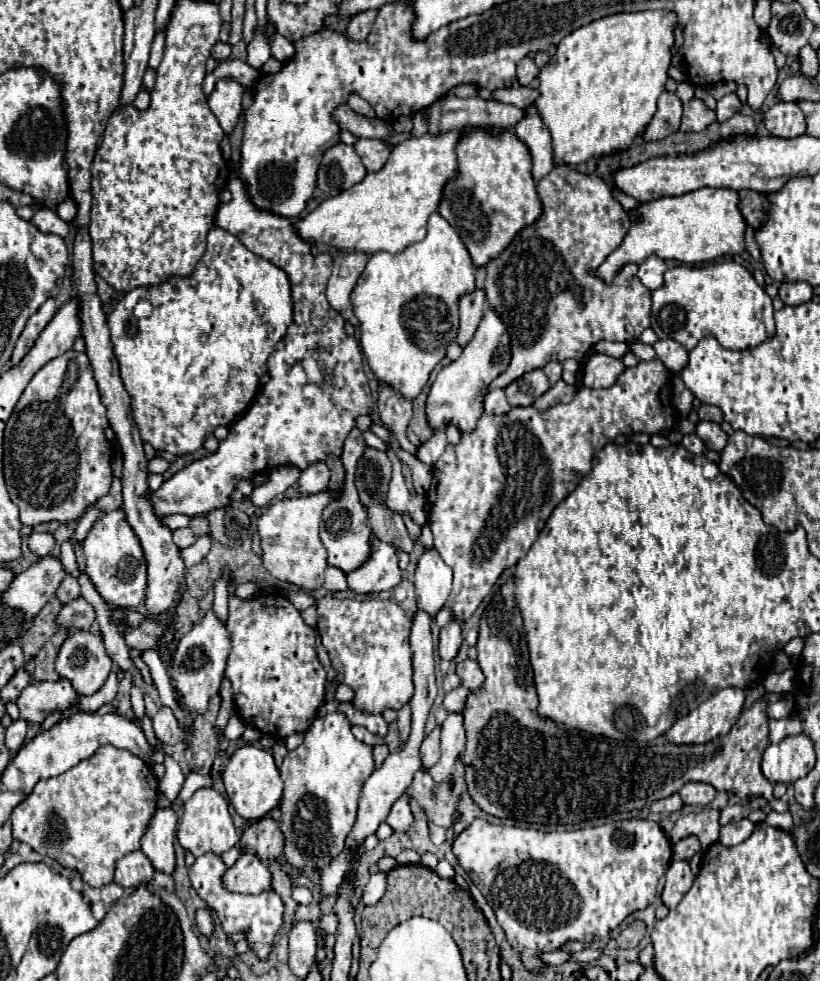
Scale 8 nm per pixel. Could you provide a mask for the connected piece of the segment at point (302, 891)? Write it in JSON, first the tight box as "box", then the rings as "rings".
{"box":[292,887,314,905],"rings":[[[296,887],[292,889],[292,899],[300,905],[310,905],[314,899],[312,899],[312,893],[308,891],[307,887]]]}

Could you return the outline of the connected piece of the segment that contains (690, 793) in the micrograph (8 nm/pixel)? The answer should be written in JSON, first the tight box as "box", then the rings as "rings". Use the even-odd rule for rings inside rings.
{"box":[680,783,716,805],"rings":[[[686,783],[680,789],[680,797],[688,805],[708,805],[716,797],[716,789],[708,783]]]}

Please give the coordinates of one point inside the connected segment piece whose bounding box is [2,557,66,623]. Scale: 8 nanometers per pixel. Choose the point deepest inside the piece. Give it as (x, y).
(29, 592)

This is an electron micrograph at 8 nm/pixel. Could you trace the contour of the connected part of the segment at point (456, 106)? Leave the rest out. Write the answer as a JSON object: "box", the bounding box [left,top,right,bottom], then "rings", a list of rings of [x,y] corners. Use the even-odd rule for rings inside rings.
{"box":[428,95,524,133],"rings":[[[446,95],[428,107],[430,133],[442,133],[462,127],[502,127],[512,129],[522,117],[524,109],[514,105],[504,105],[500,101],[484,101],[480,97],[458,99]]]}

